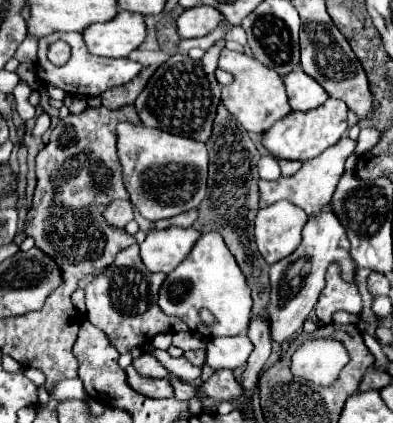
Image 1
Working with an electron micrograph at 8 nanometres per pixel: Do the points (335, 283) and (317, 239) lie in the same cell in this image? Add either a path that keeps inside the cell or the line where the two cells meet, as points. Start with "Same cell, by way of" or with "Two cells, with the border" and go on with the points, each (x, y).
Two cells, with the border (314, 309), (319, 302), (323, 289), (326, 287), (327, 269), (332, 262), (339, 263), (345, 281), (355, 282)

